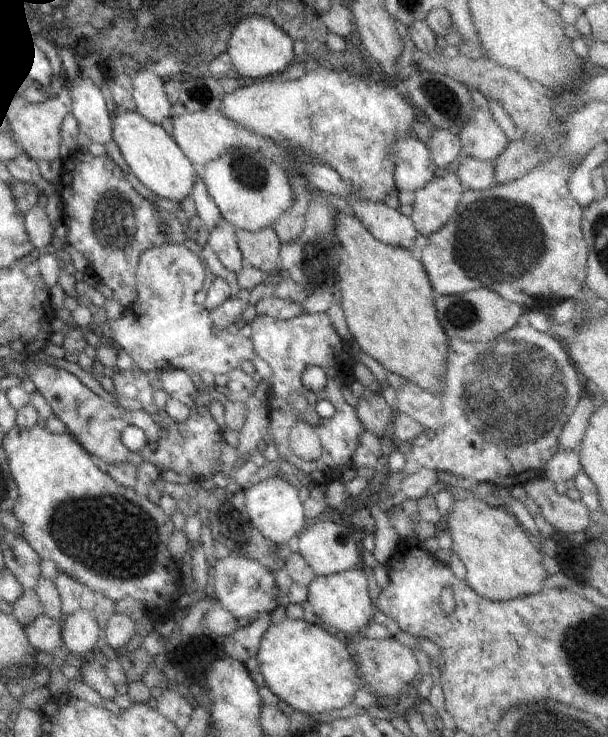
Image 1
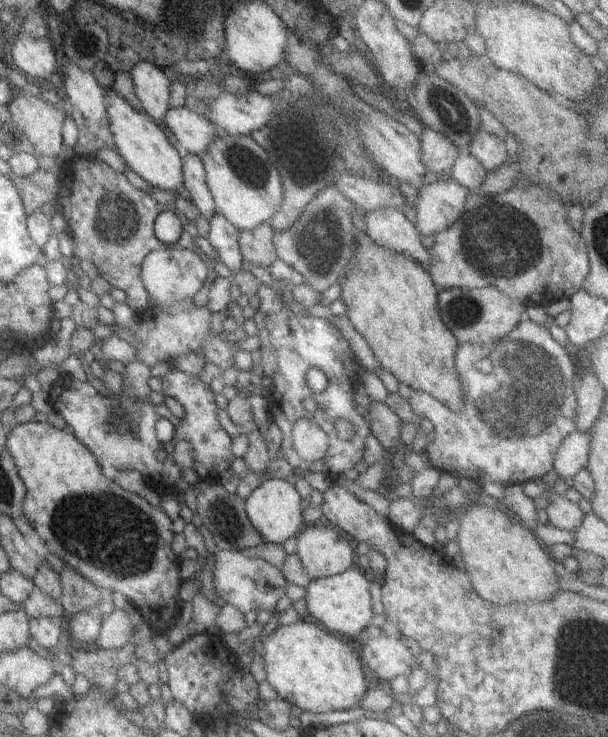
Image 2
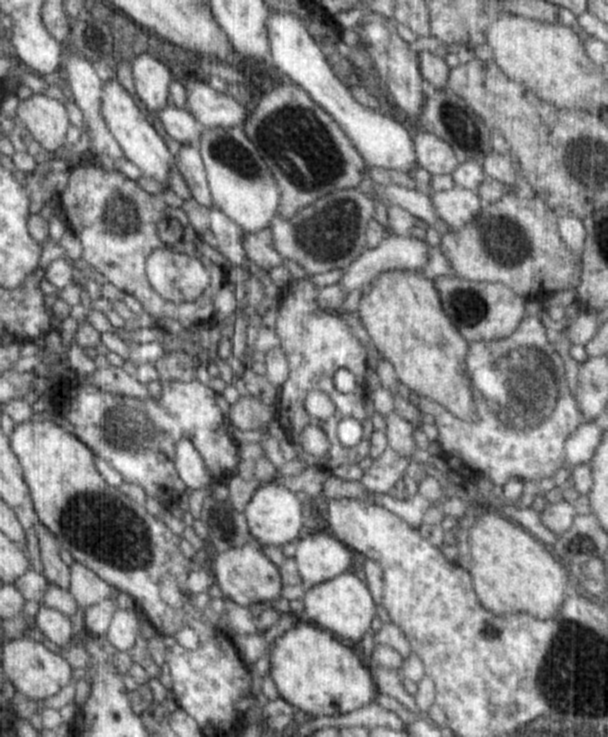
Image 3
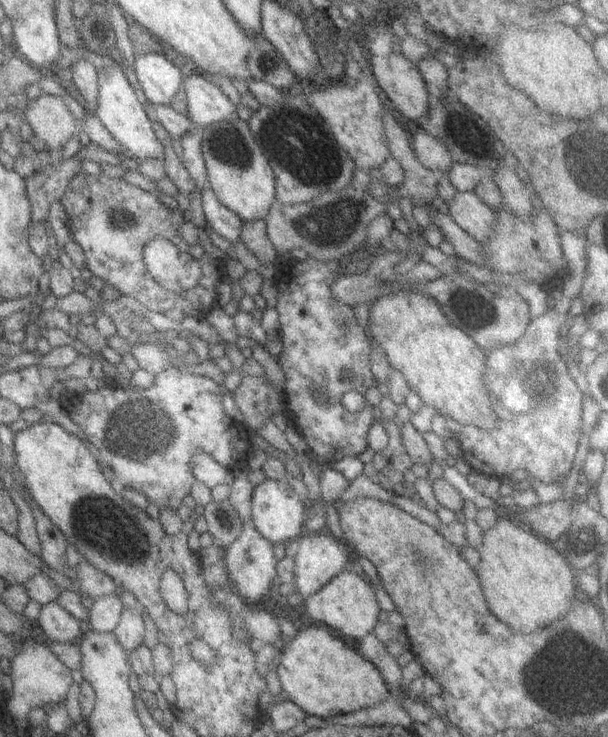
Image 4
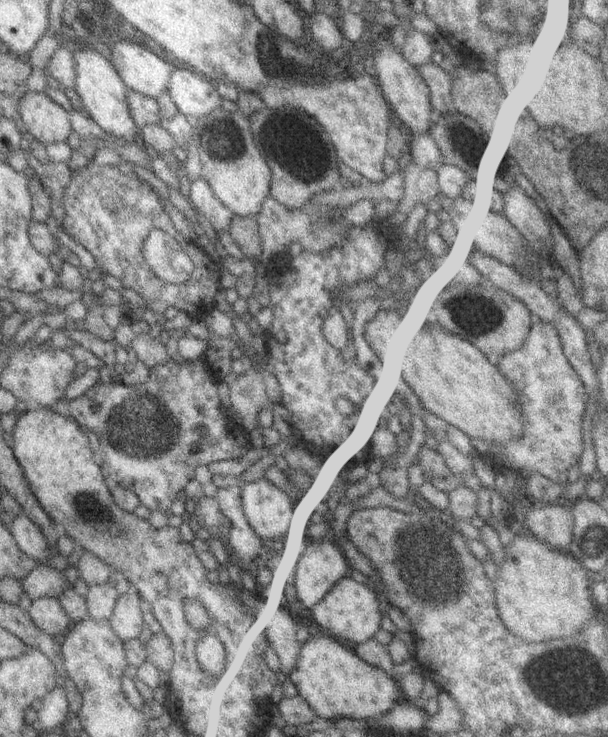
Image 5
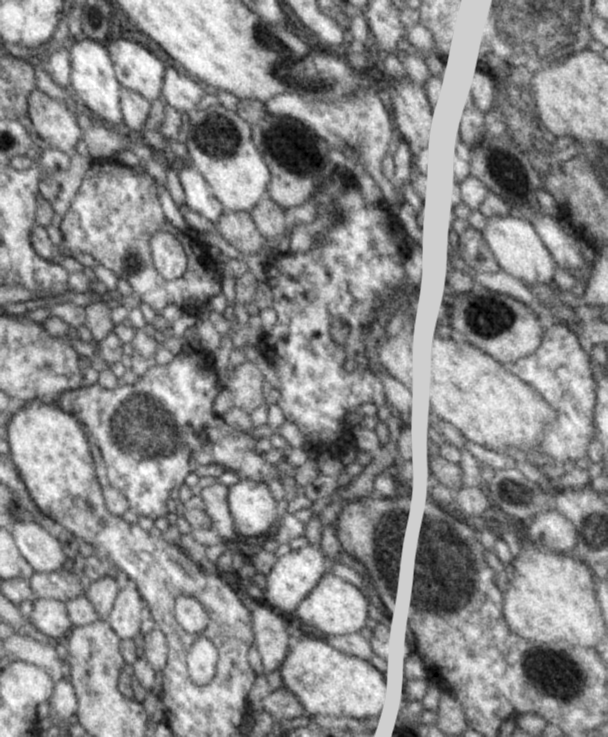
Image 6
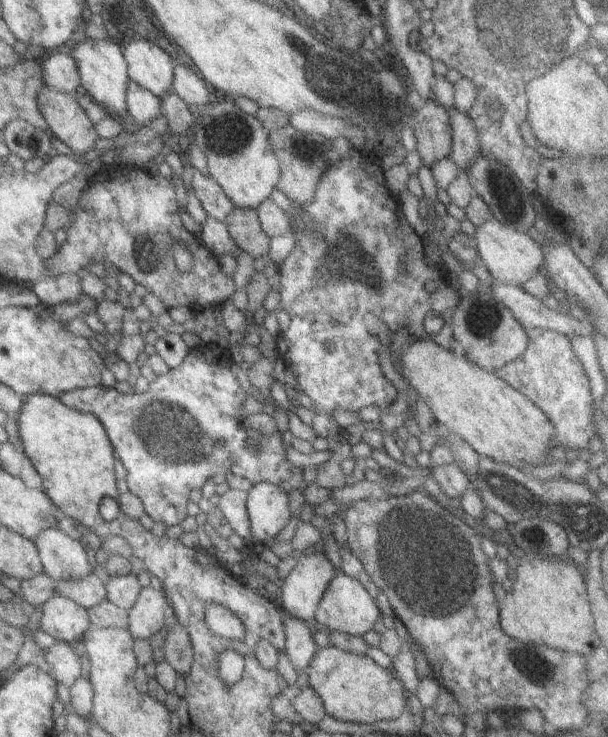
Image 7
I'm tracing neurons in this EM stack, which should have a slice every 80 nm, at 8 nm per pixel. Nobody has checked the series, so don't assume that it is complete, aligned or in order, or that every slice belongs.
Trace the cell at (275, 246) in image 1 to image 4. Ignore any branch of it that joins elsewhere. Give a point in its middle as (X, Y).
(252, 235)

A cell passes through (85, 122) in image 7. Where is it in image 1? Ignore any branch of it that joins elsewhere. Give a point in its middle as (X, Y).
(36, 126)

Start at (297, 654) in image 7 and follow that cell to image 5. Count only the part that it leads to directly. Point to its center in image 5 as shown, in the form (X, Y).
(280, 629)

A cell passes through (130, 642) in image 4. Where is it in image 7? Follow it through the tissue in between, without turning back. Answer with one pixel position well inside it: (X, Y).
(147, 615)

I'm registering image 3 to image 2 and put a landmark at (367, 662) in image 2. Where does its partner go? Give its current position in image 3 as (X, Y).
(368, 663)

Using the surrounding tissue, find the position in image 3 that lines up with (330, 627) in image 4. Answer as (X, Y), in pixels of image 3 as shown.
(327, 629)

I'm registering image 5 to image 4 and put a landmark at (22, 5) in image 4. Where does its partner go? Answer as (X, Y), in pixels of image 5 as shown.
(4, 3)

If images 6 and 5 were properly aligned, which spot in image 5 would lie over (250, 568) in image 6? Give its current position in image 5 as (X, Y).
(263, 569)

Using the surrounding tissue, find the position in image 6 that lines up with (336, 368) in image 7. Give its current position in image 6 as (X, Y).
(329, 367)

